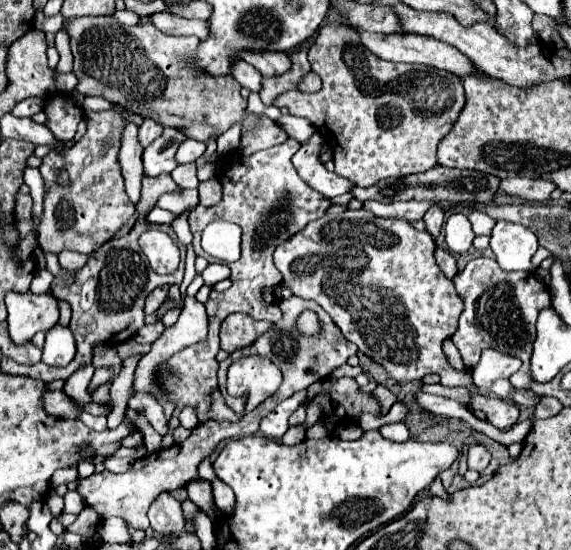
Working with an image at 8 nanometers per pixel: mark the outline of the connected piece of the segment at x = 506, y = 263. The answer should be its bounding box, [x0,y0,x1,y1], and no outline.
[491,221,539,271]

